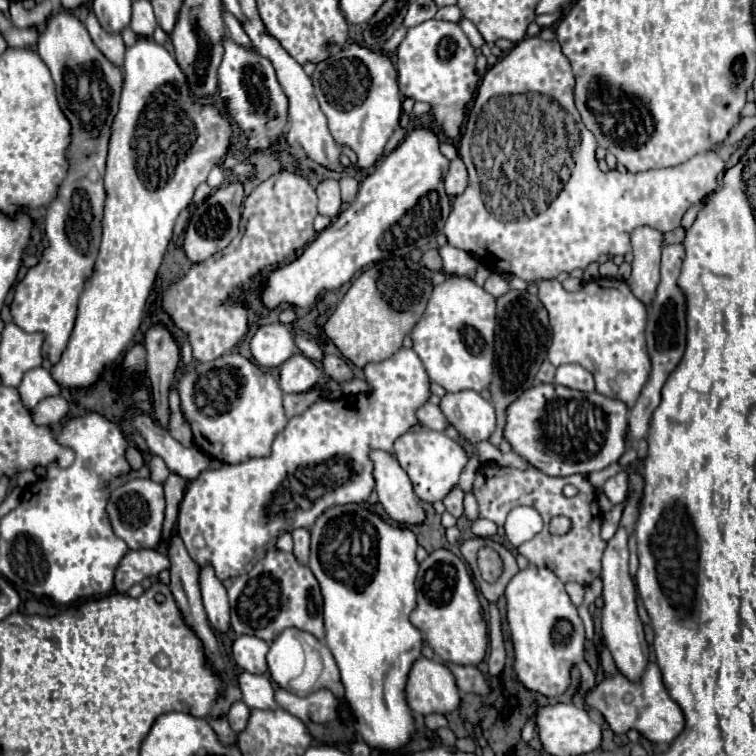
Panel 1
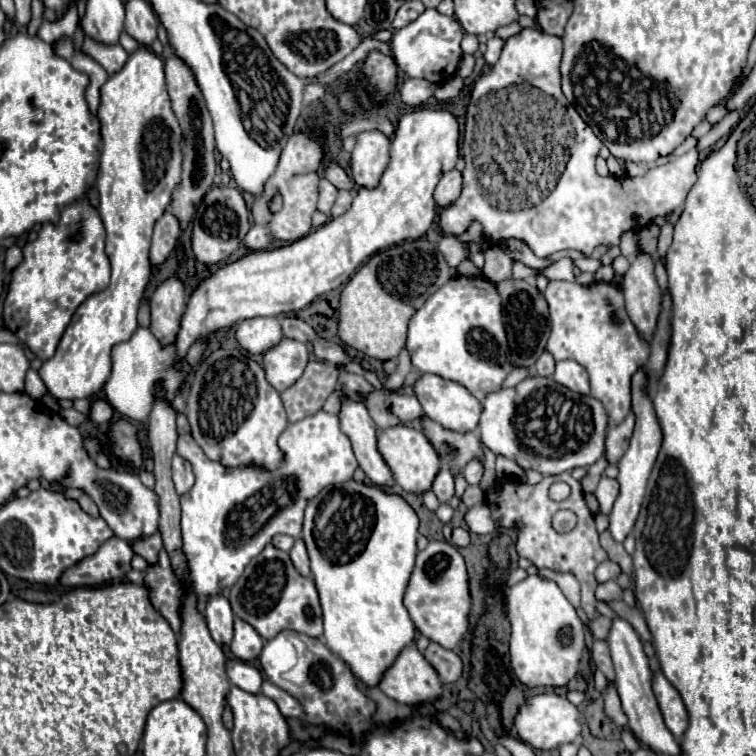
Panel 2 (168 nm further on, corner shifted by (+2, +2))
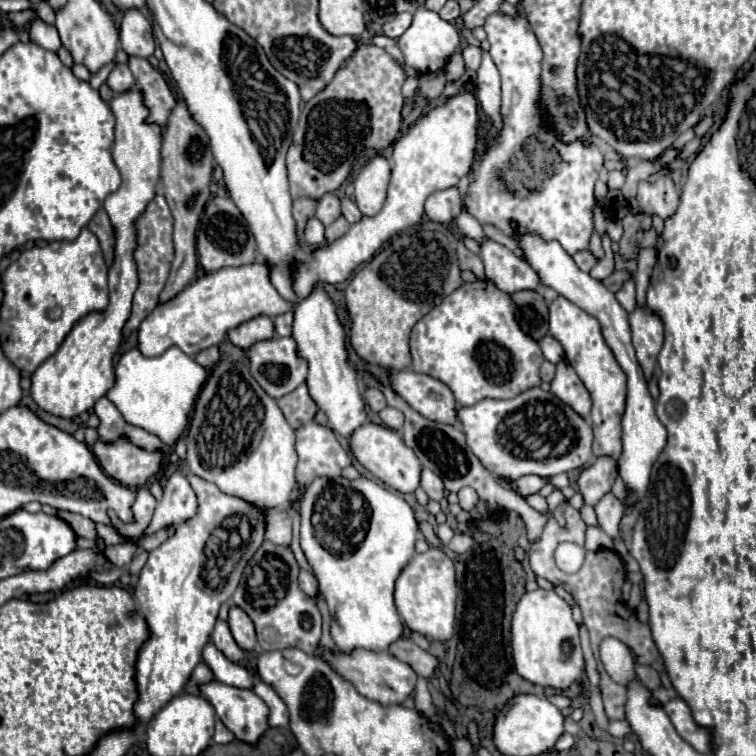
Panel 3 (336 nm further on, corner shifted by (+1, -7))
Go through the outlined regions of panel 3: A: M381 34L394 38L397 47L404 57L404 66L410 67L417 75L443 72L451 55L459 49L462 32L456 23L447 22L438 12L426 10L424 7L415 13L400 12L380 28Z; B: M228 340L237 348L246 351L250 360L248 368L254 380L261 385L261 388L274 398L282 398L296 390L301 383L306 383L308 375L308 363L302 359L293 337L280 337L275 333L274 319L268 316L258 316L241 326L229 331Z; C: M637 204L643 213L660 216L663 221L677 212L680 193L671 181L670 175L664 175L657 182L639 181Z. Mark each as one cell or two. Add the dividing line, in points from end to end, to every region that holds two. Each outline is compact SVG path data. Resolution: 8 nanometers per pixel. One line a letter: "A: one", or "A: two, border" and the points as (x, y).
A: two, border (413, 13), (412, 21), (395, 40)
B: two, border (275, 336), (256, 341), (246, 351)
C: one

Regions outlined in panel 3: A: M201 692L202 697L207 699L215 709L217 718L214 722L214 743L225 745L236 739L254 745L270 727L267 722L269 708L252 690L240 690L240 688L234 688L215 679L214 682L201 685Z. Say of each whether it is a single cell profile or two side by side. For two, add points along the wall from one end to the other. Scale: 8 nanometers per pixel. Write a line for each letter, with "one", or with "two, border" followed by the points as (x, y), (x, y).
A: two, border (217, 718), (227, 728), (235, 738)

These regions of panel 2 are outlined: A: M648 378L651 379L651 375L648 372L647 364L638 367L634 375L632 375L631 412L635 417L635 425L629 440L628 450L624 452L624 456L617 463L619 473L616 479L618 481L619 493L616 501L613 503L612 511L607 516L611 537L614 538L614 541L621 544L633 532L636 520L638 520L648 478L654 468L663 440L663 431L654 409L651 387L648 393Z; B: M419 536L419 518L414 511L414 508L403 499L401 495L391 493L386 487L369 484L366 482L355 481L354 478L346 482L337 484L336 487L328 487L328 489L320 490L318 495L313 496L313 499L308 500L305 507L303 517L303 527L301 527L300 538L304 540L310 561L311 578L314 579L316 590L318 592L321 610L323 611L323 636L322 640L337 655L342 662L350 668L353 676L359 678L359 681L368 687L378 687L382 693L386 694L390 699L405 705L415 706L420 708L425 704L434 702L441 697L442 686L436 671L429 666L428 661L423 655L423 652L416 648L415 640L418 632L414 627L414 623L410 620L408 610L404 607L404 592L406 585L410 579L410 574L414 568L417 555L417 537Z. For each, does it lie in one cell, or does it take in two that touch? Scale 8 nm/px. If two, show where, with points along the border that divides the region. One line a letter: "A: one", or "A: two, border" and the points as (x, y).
A: one
B: two, border (414, 644), (408, 644), (395, 657), (380, 675), (377, 685)

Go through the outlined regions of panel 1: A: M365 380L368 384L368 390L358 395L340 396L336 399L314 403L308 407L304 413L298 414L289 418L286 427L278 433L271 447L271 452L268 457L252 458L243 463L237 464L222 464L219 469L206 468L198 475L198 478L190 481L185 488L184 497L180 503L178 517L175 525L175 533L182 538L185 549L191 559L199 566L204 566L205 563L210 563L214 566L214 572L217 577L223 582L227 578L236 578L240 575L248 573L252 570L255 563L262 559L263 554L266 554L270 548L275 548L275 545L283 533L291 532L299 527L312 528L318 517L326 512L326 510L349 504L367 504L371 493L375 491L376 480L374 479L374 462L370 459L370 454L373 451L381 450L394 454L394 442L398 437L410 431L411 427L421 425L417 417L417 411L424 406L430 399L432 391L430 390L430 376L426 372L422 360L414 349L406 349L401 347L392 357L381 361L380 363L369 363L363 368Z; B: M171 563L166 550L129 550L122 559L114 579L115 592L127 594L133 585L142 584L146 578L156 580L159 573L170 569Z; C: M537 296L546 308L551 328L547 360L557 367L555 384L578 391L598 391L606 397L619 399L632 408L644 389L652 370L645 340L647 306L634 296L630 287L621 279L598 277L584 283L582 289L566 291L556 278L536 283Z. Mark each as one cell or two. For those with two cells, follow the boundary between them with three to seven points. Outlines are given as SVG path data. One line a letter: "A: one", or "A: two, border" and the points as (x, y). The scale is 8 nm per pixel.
A: one
B: one
C: two, border (557, 368), (565, 363), (576, 363), (583, 366), (592, 375), (595, 389)

